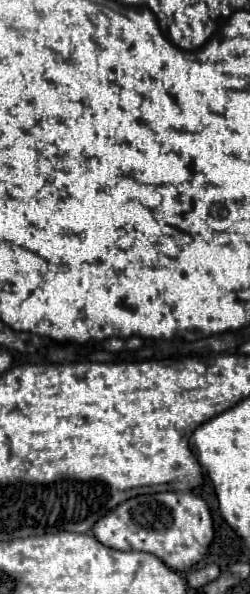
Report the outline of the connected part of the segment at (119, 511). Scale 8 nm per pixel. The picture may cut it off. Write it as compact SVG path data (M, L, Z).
M160 492L130 498L104 514L92 526L92 532L96 540L108 548L154 554L176 572L188 572L200 562L214 538L210 510L206 502L192 492Z

